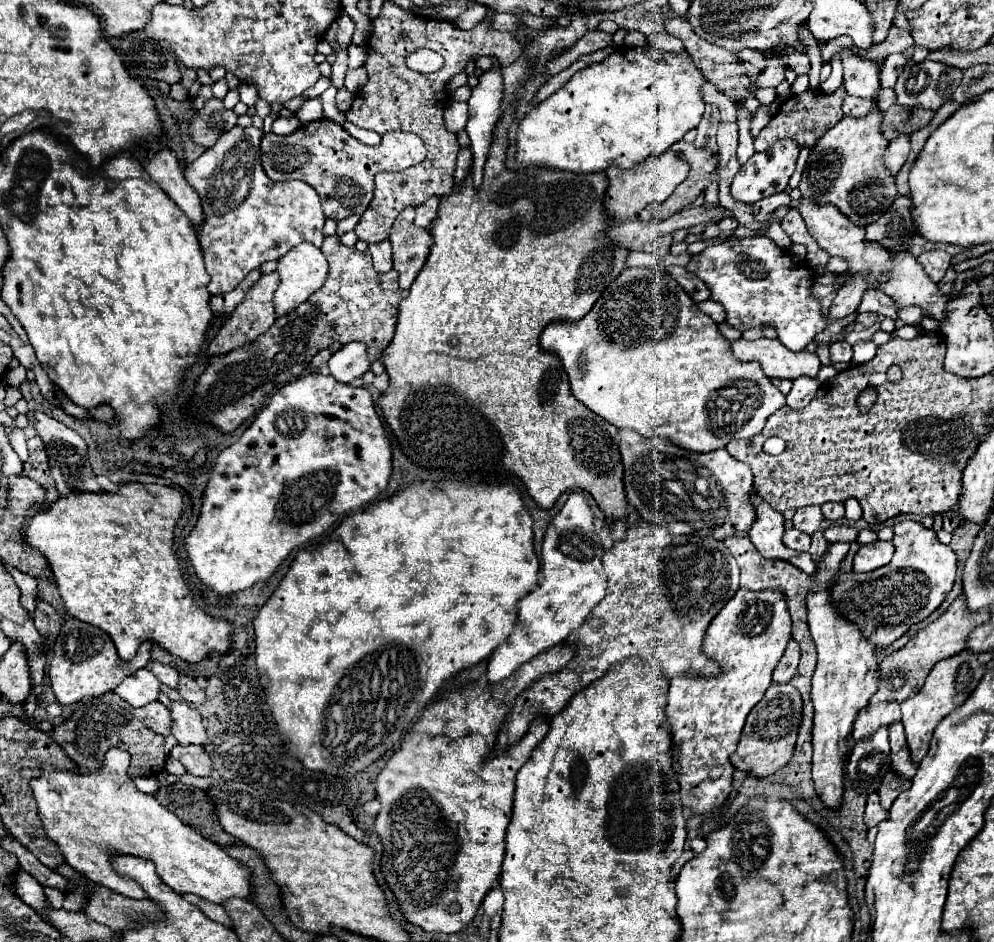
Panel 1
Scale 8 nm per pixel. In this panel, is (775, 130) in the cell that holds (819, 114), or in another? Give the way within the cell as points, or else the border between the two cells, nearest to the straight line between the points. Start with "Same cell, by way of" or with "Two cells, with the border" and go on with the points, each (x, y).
Same cell, by way of (798, 117), (783, 118)

